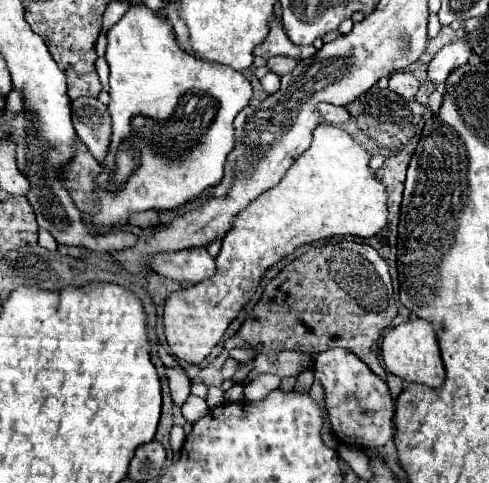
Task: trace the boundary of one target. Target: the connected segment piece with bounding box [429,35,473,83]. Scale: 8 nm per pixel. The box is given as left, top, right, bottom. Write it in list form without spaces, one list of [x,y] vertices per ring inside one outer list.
[[[463,35],[463,37],[455,39],[453,43],[445,45],[443,49],[437,51],[437,55],[429,63],[429,81],[445,83],[449,73],[455,67],[465,65],[471,55],[473,55],[473,49],[471,49],[471,43],[469,43],[467,35]]]

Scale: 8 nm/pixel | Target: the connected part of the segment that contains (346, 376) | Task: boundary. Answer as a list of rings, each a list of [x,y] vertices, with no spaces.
[[[329,349],[323,351],[315,357],[315,379],[319,379],[325,387],[325,399],[329,405],[329,421],[333,425],[333,431],[337,435],[337,439],[343,445],[361,449],[361,451],[369,451],[369,449],[379,449],[383,447],[391,437],[393,437],[393,399],[389,393],[389,387],[385,381],[377,379],[377,375],[351,351],[345,349]]]

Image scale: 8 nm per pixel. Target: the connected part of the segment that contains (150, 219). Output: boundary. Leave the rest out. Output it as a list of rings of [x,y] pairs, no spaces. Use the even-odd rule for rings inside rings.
[[[147,211],[147,213],[141,213],[141,215],[133,215],[131,223],[139,225],[139,227],[155,227],[157,219],[159,219],[157,211]]]

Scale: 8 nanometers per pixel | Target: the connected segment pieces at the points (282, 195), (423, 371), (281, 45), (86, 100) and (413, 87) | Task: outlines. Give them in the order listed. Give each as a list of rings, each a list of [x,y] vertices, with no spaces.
[[[321,123],[313,131],[311,147],[297,157],[297,163],[289,167],[283,179],[273,189],[267,189],[257,199],[253,199],[235,217],[233,227],[223,239],[221,253],[215,259],[217,261],[215,277],[209,277],[187,289],[179,289],[167,297],[163,325],[165,325],[165,337],[171,347],[171,353],[187,363],[199,365],[211,353],[211,349],[221,341],[229,323],[239,315],[245,303],[255,295],[261,275],[269,267],[273,267],[279,259],[293,253],[295,247],[323,239],[323,237],[331,237],[331,235],[355,235],[355,237],[365,239],[385,229],[389,225],[387,187],[371,171],[369,161],[371,161],[371,153],[359,141],[355,141],[347,131],[339,127],[331,127],[329,123]]]
[[[411,317],[409,321],[393,327],[381,343],[381,357],[393,375],[401,377],[407,383],[423,383],[429,387],[439,387],[445,379],[445,369],[443,369],[443,359],[439,351],[439,341],[433,323],[421,317]]]
[[[271,21],[271,35],[267,35],[265,43],[261,43],[259,47],[255,47],[253,55],[261,55],[263,59],[269,59],[273,55],[285,55],[285,57],[291,57],[291,59],[309,59],[317,53],[315,47],[299,47],[299,45],[293,45],[285,31],[283,31],[283,25],[279,21]]]
[[[79,97],[71,101],[71,115],[79,139],[87,145],[89,153],[101,163],[101,159],[105,159],[105,151],[109,149],[111,131],[107,107],[95,97]]]
[[[407,71],[393,73],[389,77],[389,89],[395,91],[397,95],[405,97],[405,99],[413,99],[415,93],[417,93],[417,89],[419,89],[419,85],[421,85],[419,79],[413,73],[407,73]]]

